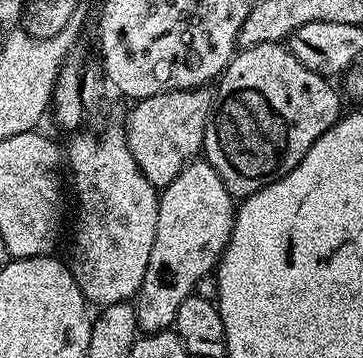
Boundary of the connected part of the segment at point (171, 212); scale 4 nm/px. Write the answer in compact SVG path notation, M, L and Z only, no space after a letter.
M207 160L189 162L169 186L159 191L158 232L140 293L134 299L136 325L144 334L175 327L182 300L193 297L196 282L213 273L232 238L234 199Z

